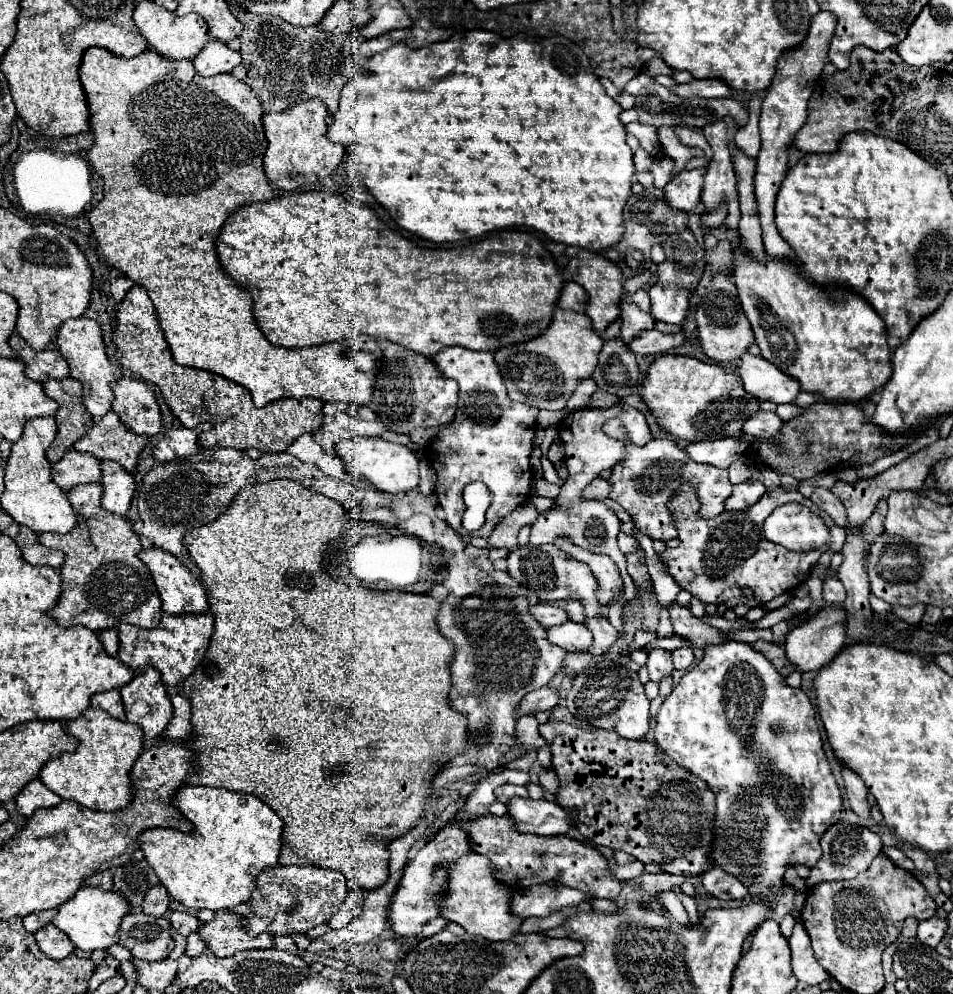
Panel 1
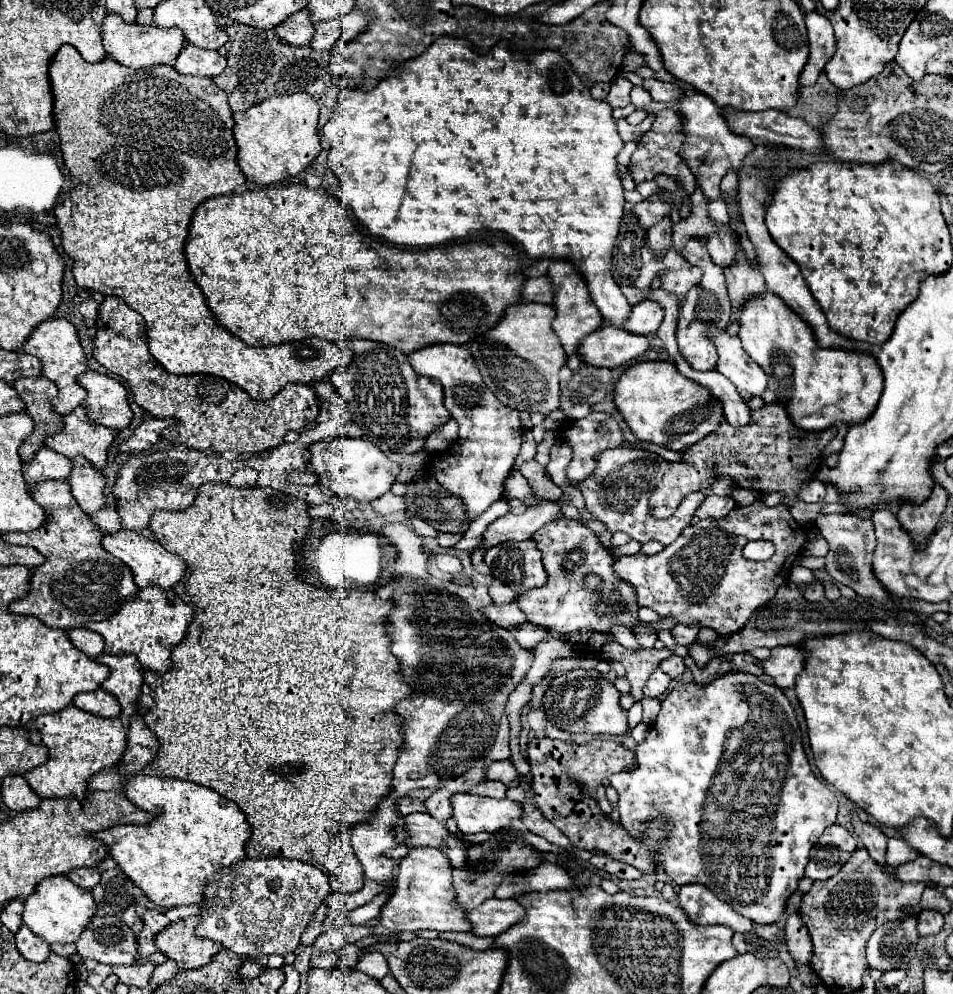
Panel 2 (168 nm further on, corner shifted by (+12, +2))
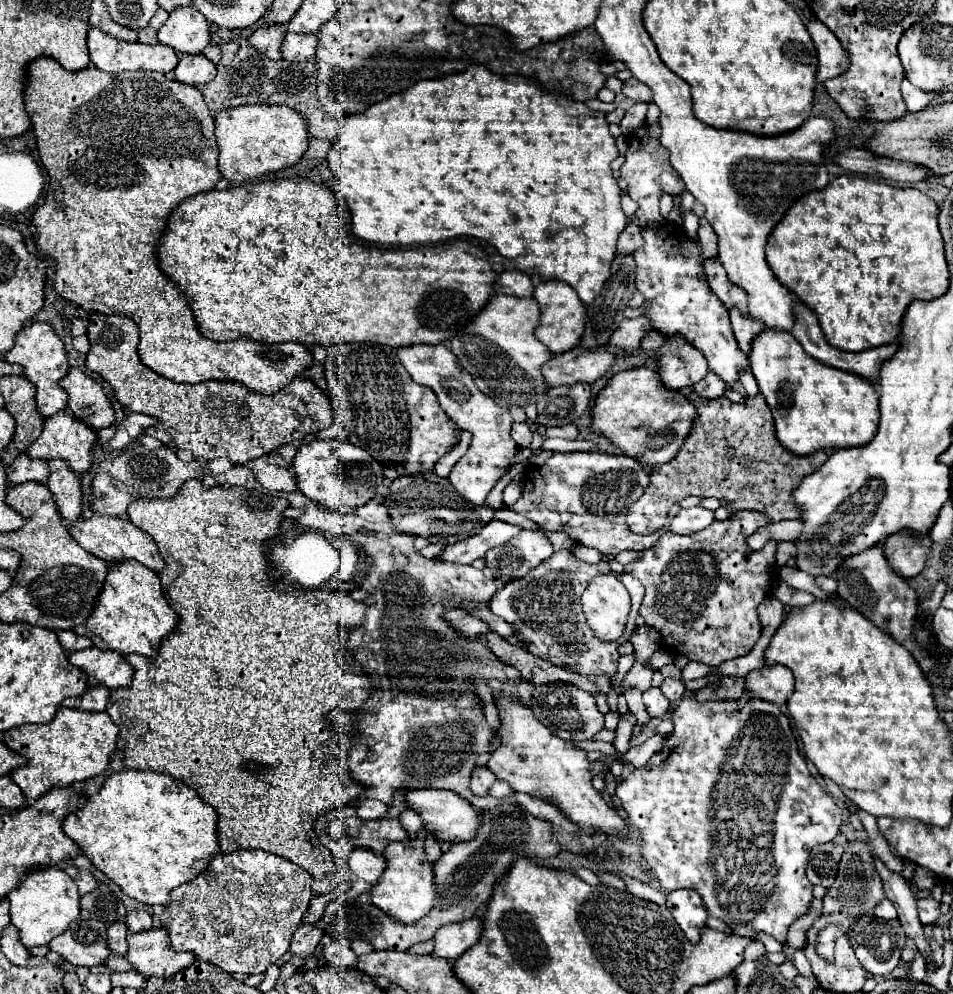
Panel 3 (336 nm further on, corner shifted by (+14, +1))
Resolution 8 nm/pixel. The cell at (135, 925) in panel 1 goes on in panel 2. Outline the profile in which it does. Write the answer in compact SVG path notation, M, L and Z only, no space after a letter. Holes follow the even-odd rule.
M94 917L76 943L82 959L96 959L106 965L134 965L138 959L138 939L120 917Z

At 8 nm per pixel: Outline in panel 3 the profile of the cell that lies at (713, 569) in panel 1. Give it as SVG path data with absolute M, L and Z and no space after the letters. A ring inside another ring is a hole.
M740 512L736 520L728 518L724 522L714 522L704 532L696 532L692 536L676 536L674 532L664 532L664 536L648 550L640 554L638 560L626 564L626 574L638 578L644 588L644 602L642 602L642 616L646 626L652 626L660 632L662 648L674 650L674 654L684 654L688 660L702 662L706 666L718 666L726 660L746 656L752 646L760 638L760 620L758 620L758 604L770 594L772 588L772 574L770 562L774 562L776 544L770 540L762 550L750 550L746 538L758 530L760 526L768 526L770 522L764 520L758 512Z

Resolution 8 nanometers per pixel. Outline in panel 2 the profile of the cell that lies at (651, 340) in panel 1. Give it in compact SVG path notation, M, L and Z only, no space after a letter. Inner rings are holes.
M606 325L602 329L596 329L590 337L586 337L578 345L578 351L582 355L582 361L590 365L616 367L640 357L642 353L646 353L648 347L650 341L644 335Z

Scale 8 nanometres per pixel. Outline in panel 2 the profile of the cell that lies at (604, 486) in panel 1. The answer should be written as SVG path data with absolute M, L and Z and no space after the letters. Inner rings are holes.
M564 493L560 501L548 501L548 499L540 499L536 505L528 505L528 509L522 515L512 515L508 513L506 517L496 519L484 533L484 545L482 547L494 547L498 543L506 543L506 541L524 541L530 539L530 535L534 531L538 531L538 527L542 527L544 523L550 523L552 519L556 519L562 513L562 503L568 501L568 495Z

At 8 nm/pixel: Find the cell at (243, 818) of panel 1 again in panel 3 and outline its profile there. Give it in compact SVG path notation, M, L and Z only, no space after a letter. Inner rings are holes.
M152 770L114 772L92 798L66 816L62 830L102 874L122 888L126 896L150 906L166 904L170 900L170 892L178 884L184 884L204 872L208 858L220 852L216 836L216 812L208 808L184 782Z

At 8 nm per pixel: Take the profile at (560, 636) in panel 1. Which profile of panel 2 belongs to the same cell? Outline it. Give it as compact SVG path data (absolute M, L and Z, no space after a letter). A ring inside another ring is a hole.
M522 623L516 629L516 639L524 645L524 647L534 647L538 645L540 641L544 639L552 639L552 631L546 629L546 627L540 627L540 625L532 625L532 623ZM526 631L526 633L524 633Z

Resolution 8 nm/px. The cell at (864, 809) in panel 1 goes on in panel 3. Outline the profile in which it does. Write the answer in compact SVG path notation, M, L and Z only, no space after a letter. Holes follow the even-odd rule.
M876 860L876 870L882 878L882 884L884 884L884 894L886 898L894 904L894 908L898 910L898 920L902 922L902 928L906 932L908 938L914 940L914 944L918 946L918 952L920 954L928 954L932 956L932 950L928 946L928 940L924 938L924 932L922 932L922 924L918 920L918 912L916 912L916 898L912 894L912 888L910 884L898 876L898 874L892 874L880 860Z

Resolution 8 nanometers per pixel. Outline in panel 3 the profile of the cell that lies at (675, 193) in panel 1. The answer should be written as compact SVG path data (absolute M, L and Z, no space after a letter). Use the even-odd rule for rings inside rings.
M626 226L626 230L620 234L618 238L618 246L616 246L616 252L618 254L634 254L640 246L644 244L642 240L642 228L640 226Z

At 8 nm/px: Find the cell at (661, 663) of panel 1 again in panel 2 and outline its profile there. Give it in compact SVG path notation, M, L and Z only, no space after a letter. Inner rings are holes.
M656 667L644 685L644 695L646 697L662 697L668 691L668 687L670 687L670 677L666 677L660 667Z

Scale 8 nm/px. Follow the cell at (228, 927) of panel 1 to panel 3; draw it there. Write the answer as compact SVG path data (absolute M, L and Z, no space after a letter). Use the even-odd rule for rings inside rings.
M150 928L148 932L128 936L126 960L142 976L170 978L192 964L196 956L188 952L172 952L168 948L168 934L162 928Z

